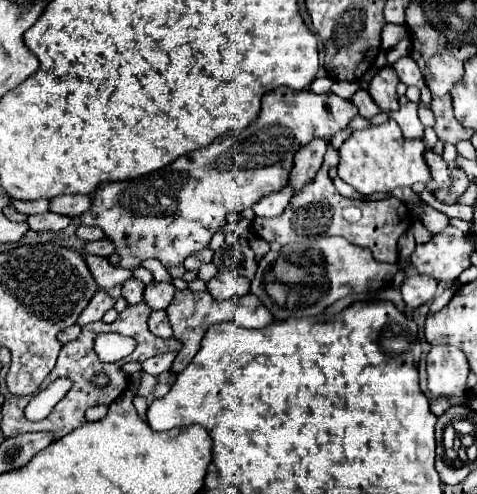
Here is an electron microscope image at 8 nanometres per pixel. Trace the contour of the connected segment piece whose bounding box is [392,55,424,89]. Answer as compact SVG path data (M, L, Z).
M402 57L402 59L398 59L394 65L392 65L394 69L396 69L396 73L398 73L398 77L400 77L400 81L404 83L404 85L414 85L414 87L418 87L418 89L422 89L424 87L424 79L422 79L422 73L420 73L420 69L418 69L418 65L416 63L412 63L412 57Z

